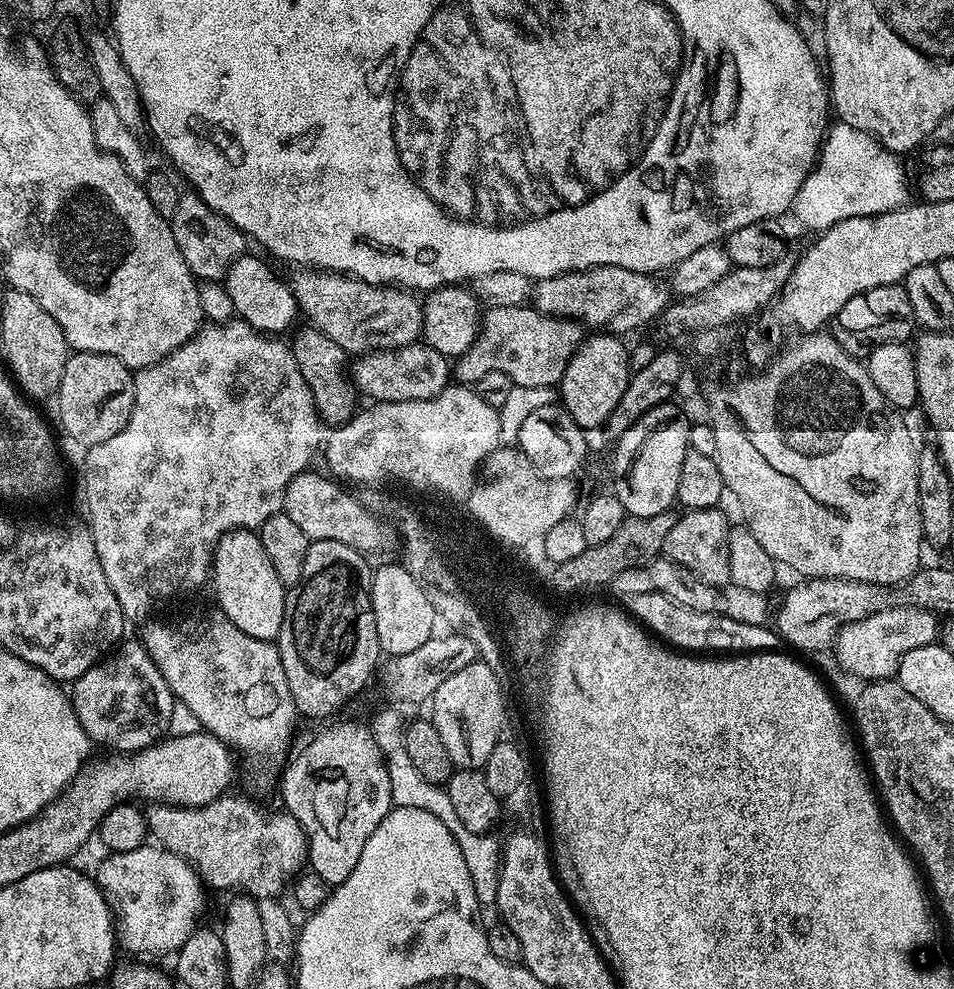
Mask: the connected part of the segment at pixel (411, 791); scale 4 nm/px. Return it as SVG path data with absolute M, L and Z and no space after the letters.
M388 708L385 712L377 714L370 720L372 736L378 742L378 746L384 755L384 761L388 764L390 774L390 790L392 791L392 803L398 808L413 808L414 810L426 810L426 814L434 814L450 834L454 834L454 842L462 850L462 858L466 858L466 870L470 870L470 878L474 882L477 901L481 905L495 905L496 891L498 890L498 878L500 877L500 853L502 851L501 841L495 840L495 835L481 834L474 830L466 830L466 825L460 821L454 810L454 802L450 802L447 791L443 787L434 786L414 768L413 762L406 754L404 745L404 731L406 720L403 720L394 709Z

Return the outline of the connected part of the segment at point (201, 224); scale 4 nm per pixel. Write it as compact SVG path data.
M188 190L181 195L177 210L170 217L174 242L178 242L178 250L182 250L182 258L189 272L200 282L220 282L227 276L230 266L245 255L246 237L226 218L222 218L204 199Z

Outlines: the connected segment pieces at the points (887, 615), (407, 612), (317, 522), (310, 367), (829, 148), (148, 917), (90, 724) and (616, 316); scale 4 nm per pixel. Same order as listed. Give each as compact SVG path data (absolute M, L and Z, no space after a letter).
M891 608L878 614L870 614L870 618L862 618L858 622L850 622L839 632L834 641L836 660L852 676L861 676L861 681L886 680L895 677L900 670L900 660L918 646L935 644L938 640L937 613L927 612L925 608Z
M400 562L384 564L372 573L372 609L374 626L378 630L378 642L385 657L397 658L410 654L432 638L431 626L434 612L422 594L421 587L414 582Z
M309 470L292 479L284 495L283 512L302 529L302 534L306 534L309 541L342 542L365 554L378 551L388 540L389 525L377 513L364 508L355 495L351 496L344 489L347 487L341 486L327 475L324 476L319 476L315 470Z
M304 326L304 329L290 340L290 347L294 362L298 362L298 370L302 370L302 378L306 378L306 386L310 386L310 394L314 398L316 413L321 421L325 425L335 426L351 420L358 411L358 393L350 375L349 353L344 352L342 346L334 342L334 338L326 338L326 334L311 326Z
M839 122L833 123L827 129L820 145L820 154L813 164L811 172L802 182L798 194L794 198L790 212L796 215L796 220L804 228L809 228L812 234L825 232L846 218L859 216L877 216L893 212L909 203L908 176L904 173L904 164L899 155L889 152L876 139L862 130L854 130L854 126L846 126Z
M159 846L105 855L94 879L111 908L121 949L176 954L198 928L206 885L192 865Z
M138 640L125 641L73 681L71 688L73 712L89 739L122 754L140 752L157 743L167 731L172 706L176 701L157 664Z
M598 266L597 268L581 268L571 272L563 272L545 280L535 281L534 307L544 315L557 316L562 319L576 320L577 323L604 334L625 334L640 328L657 319L670 303L670 292L659 284L655 275L646 272L626 270L622 266Z

